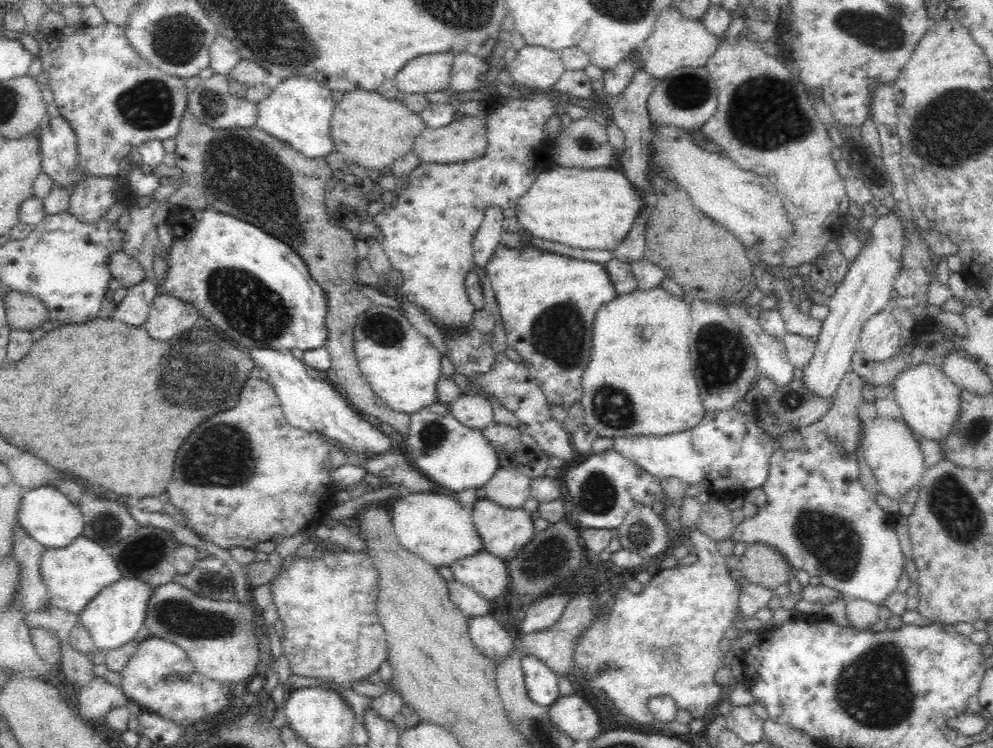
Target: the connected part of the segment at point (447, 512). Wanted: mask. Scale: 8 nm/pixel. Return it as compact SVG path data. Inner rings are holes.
M428 492L402 494L392 504L391 518L398 543L436 568L450 566L455 560L484 549L480 535L473 526L471 510L450 496Z

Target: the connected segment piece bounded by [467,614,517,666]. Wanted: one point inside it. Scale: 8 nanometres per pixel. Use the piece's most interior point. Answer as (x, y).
(488, 635)

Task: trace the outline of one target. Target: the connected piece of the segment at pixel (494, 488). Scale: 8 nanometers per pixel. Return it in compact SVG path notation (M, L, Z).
M500 467L484 486L486 498L504 508L520 508L530 497L530 482L518 470Z

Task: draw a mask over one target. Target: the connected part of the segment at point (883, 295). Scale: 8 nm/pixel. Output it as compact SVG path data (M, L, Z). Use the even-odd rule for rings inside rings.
M890 211L880 215L869 230L870 238L848 265L842 282L837 284L834 295L828 302L829 314L822 321L815 351L809 363L803 367L801 381L816 396L832 398L846 372L851 370L851 360L856 352L859 336L866 320L873 314L890 308L888 300L894 297L893 284L901 266L905 228Z

